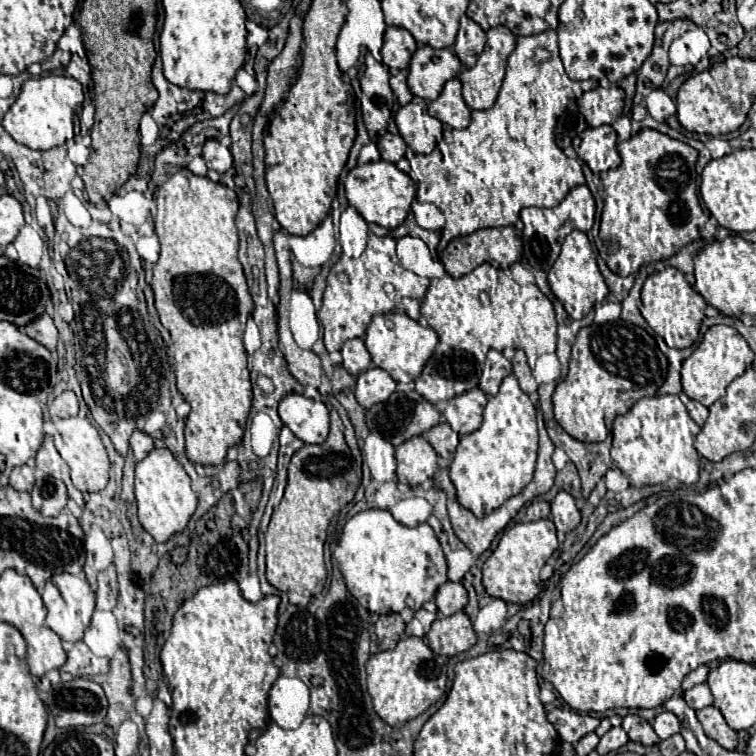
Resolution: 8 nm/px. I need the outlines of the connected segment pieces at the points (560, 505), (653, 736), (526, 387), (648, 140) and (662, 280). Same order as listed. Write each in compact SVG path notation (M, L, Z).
M559 491L557 497L551 501L551 521L555 523L559 533L569 533L579 525L581 515L575 505L575 499L569 493Z
M625 715L623 717L623 729L627 731L631 741L637 741L641 745L657 745L661 739L657 737L657 733L653 731L653 727L641 719L639 715Z
M521 349L515 351L515 357L513 357L511 363L513 363L513 375L517 377L521 391L527 393L527 395L529 395L529 393L535 393L537 387L539 387L539 383L535 381L533 373L531 373L531 369L529 369L529 365L527 365L527 357L525 357L525 353L523 353Z
M641 129L629 141L621 141L617 145L617 151L621 155L621 165L601 175L605 189L605 207L601 215L599 255L613 273L627 277L631 273L637 273L643 265L665 261L677 255L681 247L701 239L701 229L705 227L709 217L703 213L697 197L697 151L693 147L683 141L671 139L655 129Z
M667 267L665 271L649 275L641 291L641 303L641 315L651 325L651 329L665 339L669 347L687 349L697 341L701 321L705 319L703 311L707 303L697 291L693 291L693 287L687 283L685 275L679 269Z

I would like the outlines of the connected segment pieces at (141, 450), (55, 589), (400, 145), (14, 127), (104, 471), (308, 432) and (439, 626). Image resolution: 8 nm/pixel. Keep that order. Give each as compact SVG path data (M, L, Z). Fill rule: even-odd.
M135 431L131 435L129 443L131 443L131 449L133 449L137 461L143 461L147 457L147 453L153 449L153 439L147 433L143 433L143 431Z
M59 573L59 575L51 577L51 581L47 581L41 597L43 597L43 603L47 607L45 625L49 629L53 629L63 641L69 641L69 643L81 641L83 631L89 627L91 615L95 609L95 593L89 587L87 579L79 577L79 575L71 575L71 573Z
M383 133L377 147L379 147L381 157L389 163L397 163L399 159L405 157L405 151L407 151L405 141L399 135L393 135L393 133Z
M47 75L41 79L27 79L21 87L21 95L17 97L17 101L11 105L11 109L5 113L3 119L3 127L5 131L21 145L27 145L29 149L39 149L39 151L47 151L53 147L59 147L67 141L67 137L73 137L73 119L79 111L83 103L83 87L77 79L73 77L65 77L65 75Z
M79 405L77 415L73 415L78 417L59 419L57 425L44 425L43 429L45 435L53 437L53 445L57 447L59 455L69 465L69 479L75 488L89 495L97 495L97 491L101 491L109 481L109 457L107 457L103 441L99 437L99 431L93 427L94 419L91 413L81 410Z
M289 393L283 397L279 403L279 417L303 443L321 445L329 435L327 407L305 395Z
M459 611L451 617L437 619L431 625L431 631L427 633L427 643L437 655L459 655L463 651L469 651L475 645L475 631L469 621L469 617Z

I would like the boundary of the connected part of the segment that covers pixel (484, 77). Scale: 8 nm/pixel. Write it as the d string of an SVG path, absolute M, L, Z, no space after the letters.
M499 25L499 27L493 27L493 29L487 31L485 49L479 55L477 63L471 69L465 69L459 77L461 83L463 83L463 99L469 105L469 109L489 109L489 107L495 105L497 95L499 95L499 87L503 83L503 77L505 77L507 59L509 59L511 51L515 49L515 45L517 45L517 39L507 27Z

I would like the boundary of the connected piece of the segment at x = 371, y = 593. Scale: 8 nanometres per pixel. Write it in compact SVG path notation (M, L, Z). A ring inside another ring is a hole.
M369 509L353 515L343 527L338 544L333 551L333 557L339 563L339 569L345 579L349 593L371 613L389 615L399 613L405 607L417 611L423 603L433 601L437 589L447 581L447 563L443 549L427 523L417 527L399 525L389 511L385 509Z

